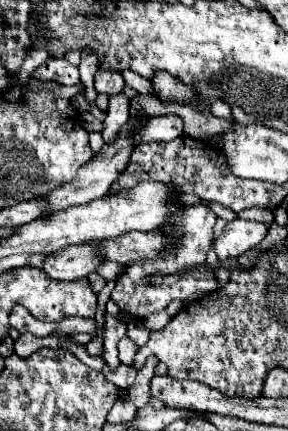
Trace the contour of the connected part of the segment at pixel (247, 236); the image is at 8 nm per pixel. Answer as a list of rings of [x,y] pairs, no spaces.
[[[243,218],[227,222],[223,234],[215,238],[215,250],[219,260],[227,260],[229,256],[241,256],[251,248],[259,246],[261,240],[267,236],[269,226],[271,224],[267,222],[243,220]]]

